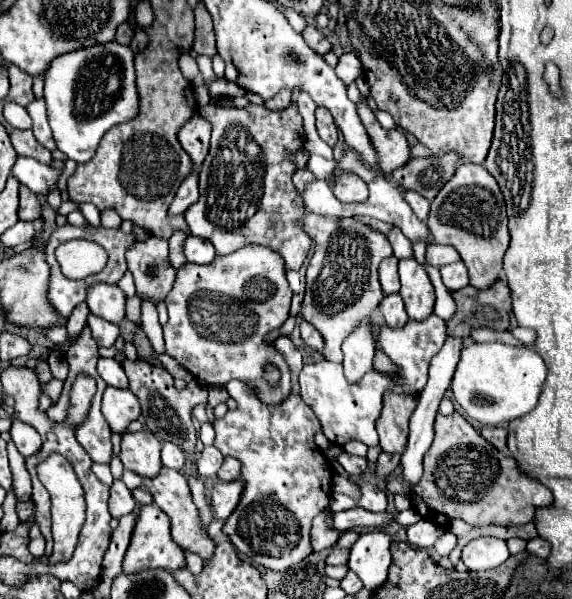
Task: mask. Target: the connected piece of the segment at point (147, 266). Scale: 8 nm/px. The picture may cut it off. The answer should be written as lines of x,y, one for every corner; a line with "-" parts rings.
153,236
145,242
137,242
127,256
129,272
133,274
137,296
159,304
173,288
177,270
169,262
167,238

